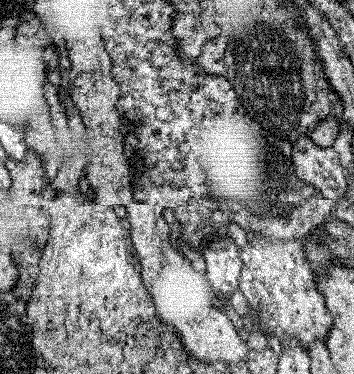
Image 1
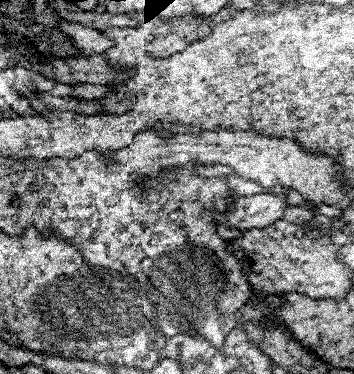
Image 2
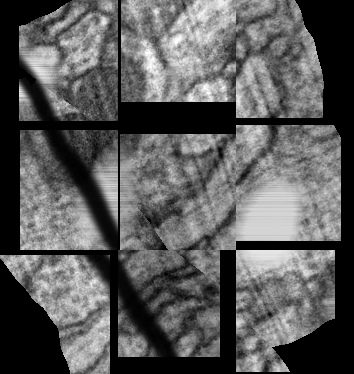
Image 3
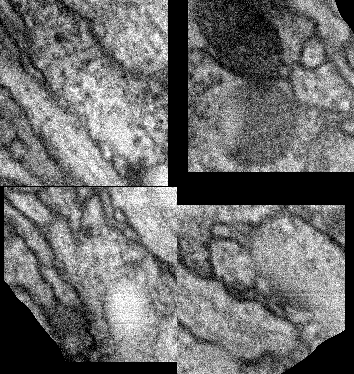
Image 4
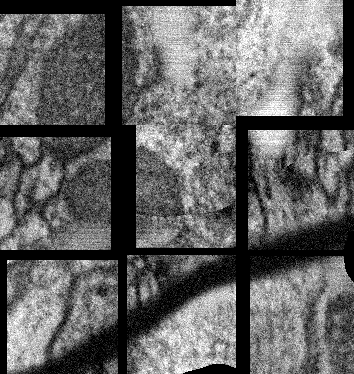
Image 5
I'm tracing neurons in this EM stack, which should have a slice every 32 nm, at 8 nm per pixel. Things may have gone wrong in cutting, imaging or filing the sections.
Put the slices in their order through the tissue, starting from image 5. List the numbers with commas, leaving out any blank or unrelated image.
5, 2, 1, 3, 4

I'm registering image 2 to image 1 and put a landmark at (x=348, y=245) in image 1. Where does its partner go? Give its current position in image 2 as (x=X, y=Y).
(x=271, y=337)

